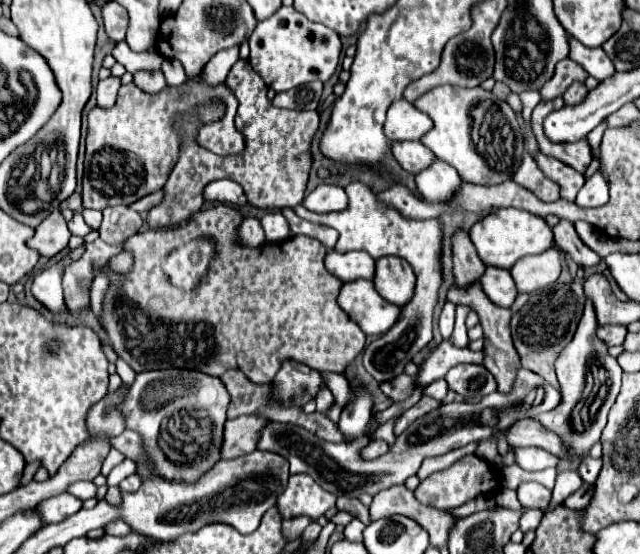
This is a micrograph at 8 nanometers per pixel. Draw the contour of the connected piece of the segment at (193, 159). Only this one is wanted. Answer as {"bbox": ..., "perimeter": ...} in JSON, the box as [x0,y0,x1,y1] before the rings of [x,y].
{"bbox":[155,61,319,227],"perimeter":[[[237,61],[229,75],[227,85],[231,85],[235,97],[239,99],[237,111],[237,127],[245,135],[245,151],[239,155],[221,157],[205,147],[197,145],[197,133],[201,125],[197,125],[197,107],[189,113],[177,113],[173,127],[181,137],[181,151],[179,161],[175,163],[165,187],[163,187],[163,201],[155,211],[155,225],[157,227],[175,227],[187,221],[187,217],[201,211],[205,197],[203,189],[207,183],[215,179],[231,179],[237,181],[251,207],[259,209],[283,209],[295,207],[301,203],[313,163],[311,143],[319,129],[319,113],[317,111],[291,111],[291,109],[277,109],[271,105],[267,97],[267,85],[263,79],[251,69],[249,61]]]}

